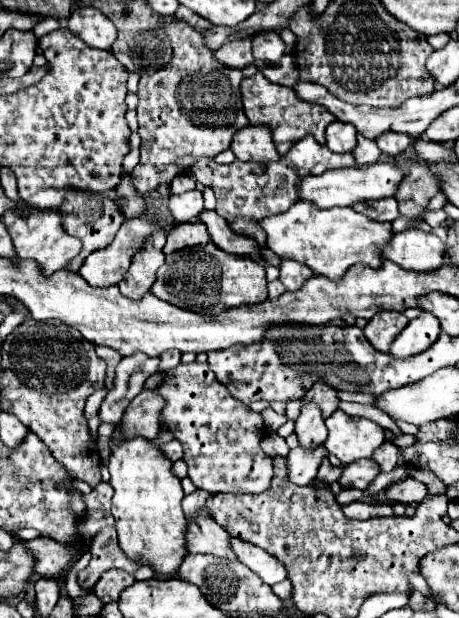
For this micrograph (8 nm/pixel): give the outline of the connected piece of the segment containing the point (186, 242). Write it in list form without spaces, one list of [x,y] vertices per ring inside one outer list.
[[[202,221],[184,223],[184,225],[168,231],[168,241],[164,245],[164,251],[172,253],[172,251],[180,251],[184,247],[194,247],[194,245],[208,243],[208,241],[210,241],[210,235]]]

